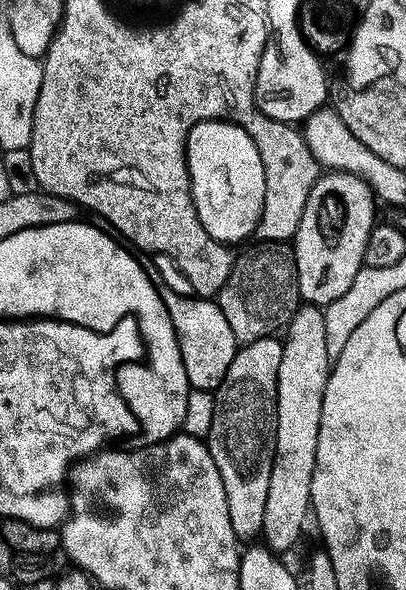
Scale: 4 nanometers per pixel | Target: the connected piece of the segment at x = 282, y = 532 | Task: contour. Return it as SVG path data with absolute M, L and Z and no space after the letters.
M314 306L300 307L285 329L281 374L277 382L277 450L273 462L273 478L269 478L269 503L265 505L262 543L276 554L291 552L299 544L303 531L307 528L307 519L313 516L313 478L317 470L317 446L321 438L321 414L325 406L325 390L333 361L329 358L329 341L325 335L326 311Z

